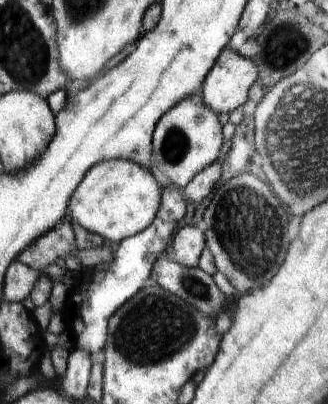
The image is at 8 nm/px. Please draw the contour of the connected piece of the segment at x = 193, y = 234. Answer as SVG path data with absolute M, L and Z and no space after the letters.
M185 225L175 232L172 241L174 260L181 267L193 269L199 265L201 252L206 247L206 237L203 231L195 225Z

